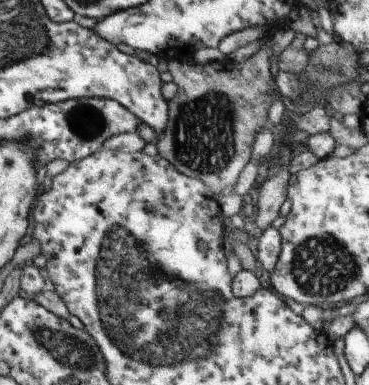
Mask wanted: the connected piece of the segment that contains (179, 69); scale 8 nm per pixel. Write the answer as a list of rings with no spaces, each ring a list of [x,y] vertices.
[[[285,27],[276,30],[275,34],[268,38],[268,45],[242,62],[236,62],[227,57],[206,65],[169,60],[169,71],[173,81],[163,83],[161,94],[165,100],[168,100],[170,116],[165,132],[155,142],[157,152],[169,160],[179,172],[202,179],[216,194],[236,185],[240,180],[241,173],[251,160],[255,136],[269,124],[269,110],[273,106],[273,98],[281,95],[276,78],[271,74],[269,58],[273,54],[280,55],[282,51],[287,50],[297,38],[297,32]]]

